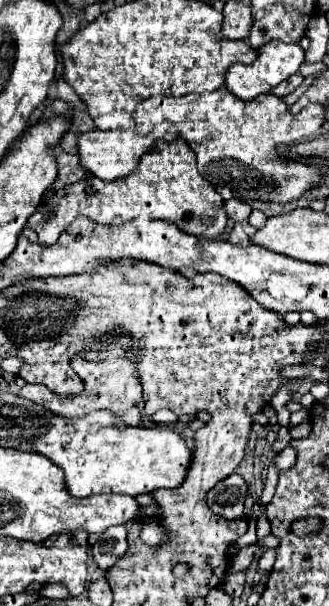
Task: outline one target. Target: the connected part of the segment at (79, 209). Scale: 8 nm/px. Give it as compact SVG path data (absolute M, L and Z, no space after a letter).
M182 138L172 142L158 142L145 154L138 168L114 182L102 182L98 178L86 178L76 184L64 186L46 204L28 218L28 226L38 234L40 244L56 244L58 236L76 216L88 216L98 224L122 224L134 218L152 218L174 222L180 230L200 236L216 238L226 226L224 200L214 186L204 180L196 170L196 156Z

